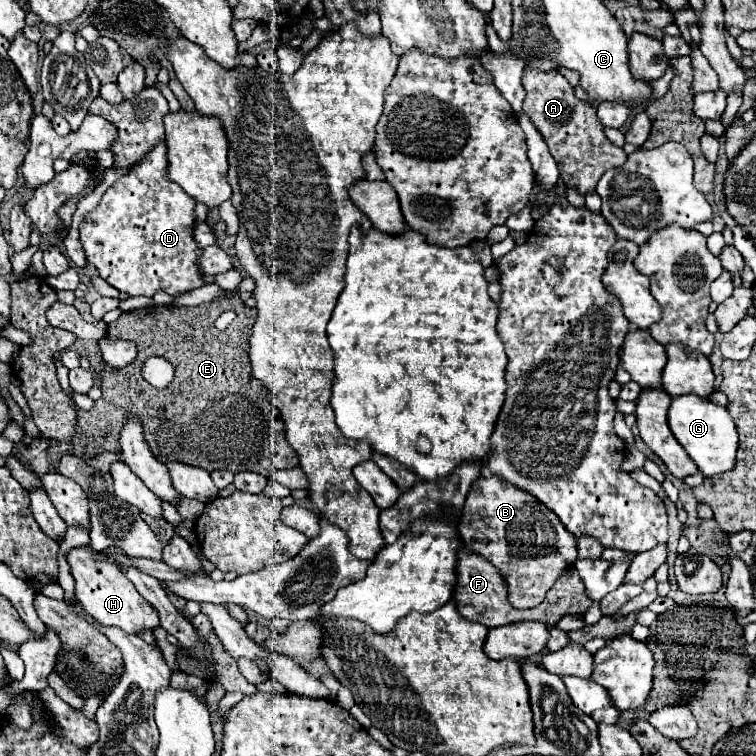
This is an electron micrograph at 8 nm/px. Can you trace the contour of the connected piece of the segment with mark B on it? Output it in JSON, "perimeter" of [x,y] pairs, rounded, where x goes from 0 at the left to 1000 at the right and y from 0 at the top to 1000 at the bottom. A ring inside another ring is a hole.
{"perimeter":[[[635,630],[611,669],[608,709],[616,725],[651,743],[672,770],[672,791],[683,804],[704,804],[717,796],[738,759],[762,741],[762,712],[701,651],[667,638],[659,630]]]}

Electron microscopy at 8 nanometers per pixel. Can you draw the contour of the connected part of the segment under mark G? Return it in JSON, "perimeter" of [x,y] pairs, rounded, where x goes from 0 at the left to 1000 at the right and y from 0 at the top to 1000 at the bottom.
{"perimeter":[[[902,521],[897,526],[889,526],[889,534],[884,540],[884,563],[931,630],[955,627],[971,619],[976,571],[960,540],[921,521]]]}

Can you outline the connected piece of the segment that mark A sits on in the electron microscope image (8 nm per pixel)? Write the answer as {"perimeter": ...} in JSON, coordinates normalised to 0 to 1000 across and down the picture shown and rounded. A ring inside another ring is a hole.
{"perimeter":[[[693,90],[690,114],[696,119],[693,148],[704,156],[706,167],[720,180],[730,209],[741,222],[741,233],[749,249],[762,249],[767,257],[786,254],[788,241],[796,235],[802,225],[817,222],[828,214],[828,201],[812,193],[796,175],[796,161],[788,153],[788,140],[783,135],[772,135],[762,130],[759,116],[751,106],[738,95],[717,95]]]}

